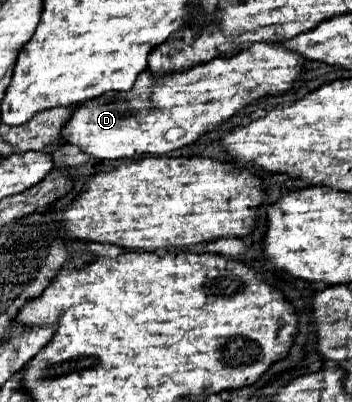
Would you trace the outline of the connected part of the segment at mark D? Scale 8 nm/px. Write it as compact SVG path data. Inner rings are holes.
M259 42L231 58L213 58L211 62L197 64L183 72L155 76L151 70L143 70L137 76L133 88L129 92L123 92L123 98L119 92L109 92L99 98L77 104L71 118L65 122L61 130L61 140L81 148L85 154L95 156L99 160L137 160L145 156L163 156L171 150L195 142L201 134L217 128L223 120L231 118L237 110L245 108L247 104L259 98L287 92L301 74L303 62L305 58L291 50L285 50L281 44Z

